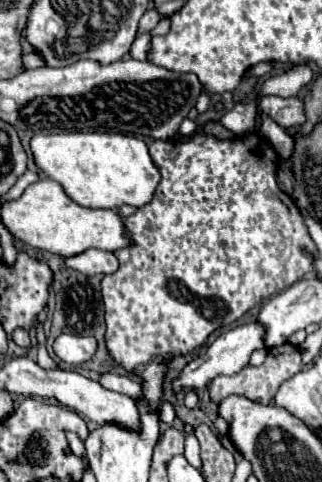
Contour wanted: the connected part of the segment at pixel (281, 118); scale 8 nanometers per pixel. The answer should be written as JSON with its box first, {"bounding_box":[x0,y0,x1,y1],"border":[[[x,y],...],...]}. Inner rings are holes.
{"bounding_box":[259,97,305,129],"border":[[[263,97],[259,105],[261,105],[261,111],[269,115],[283,129],[301,127],[305,123],[305,109],[299,97],[289,97],[289,99]]]}

